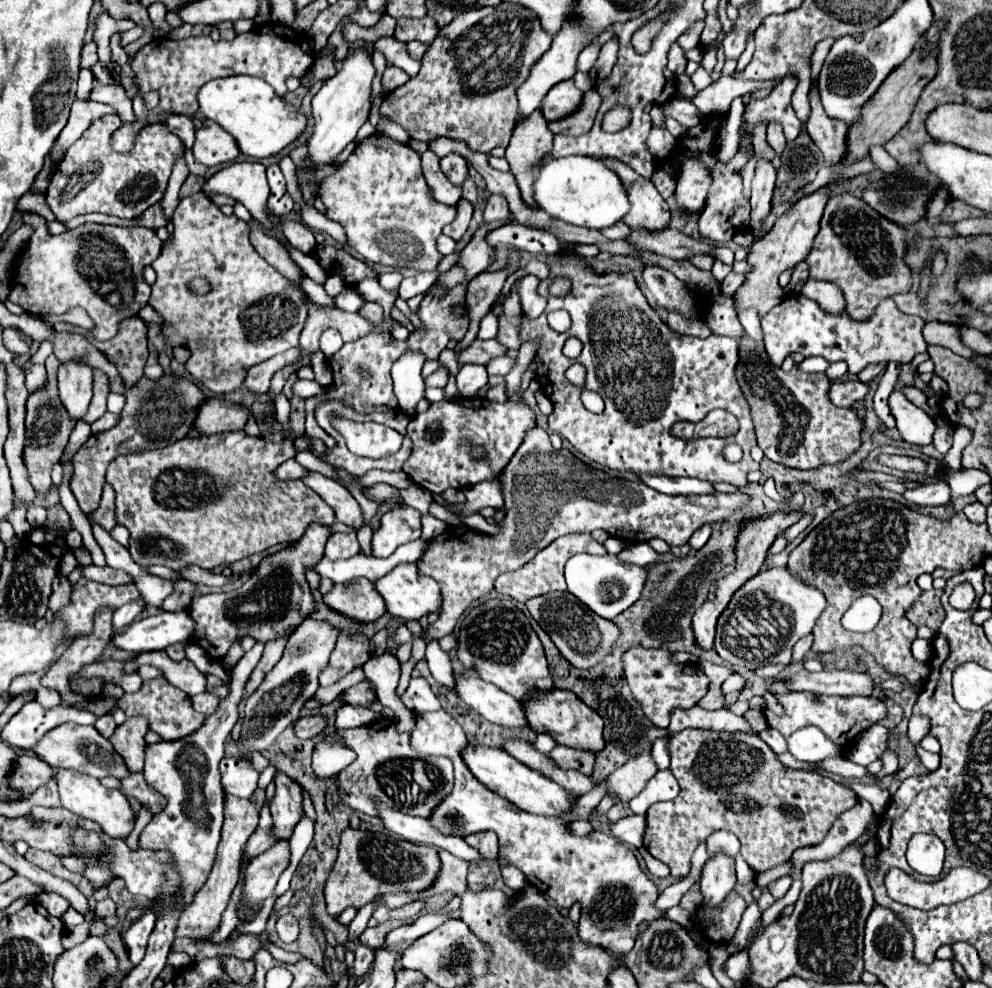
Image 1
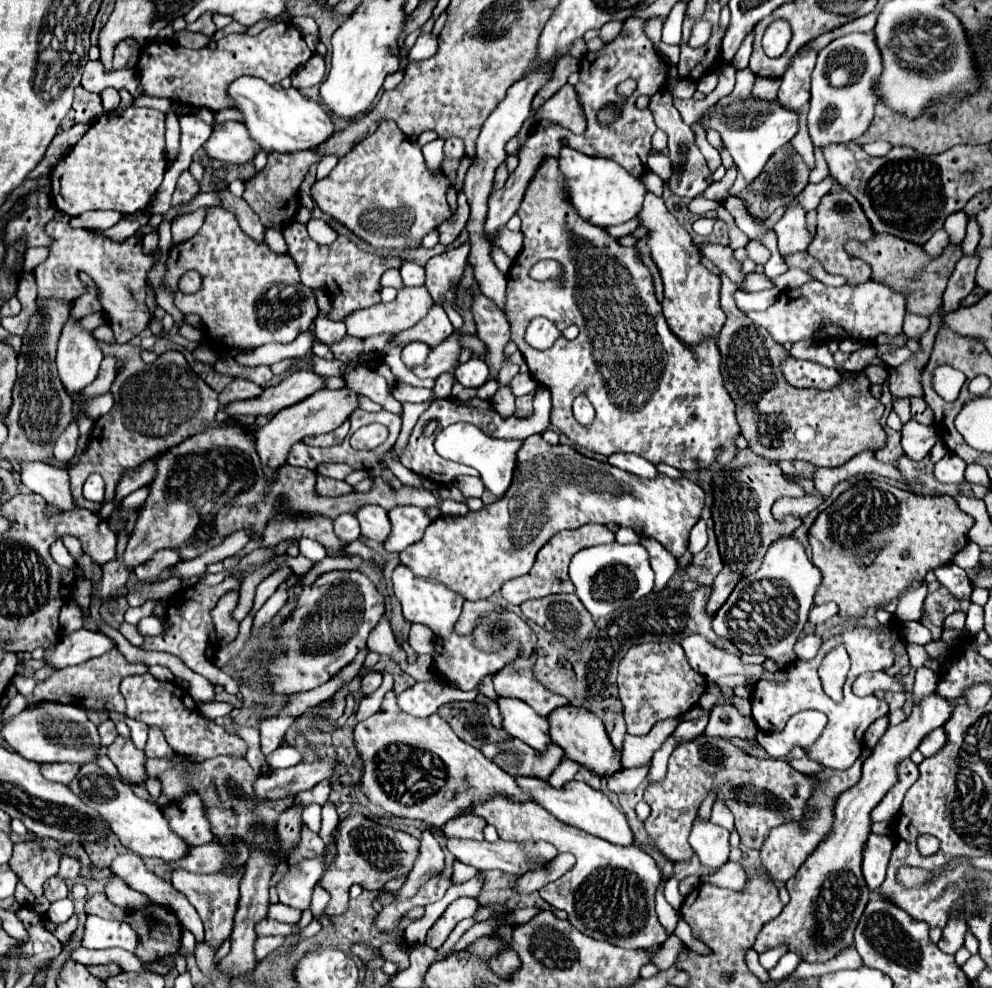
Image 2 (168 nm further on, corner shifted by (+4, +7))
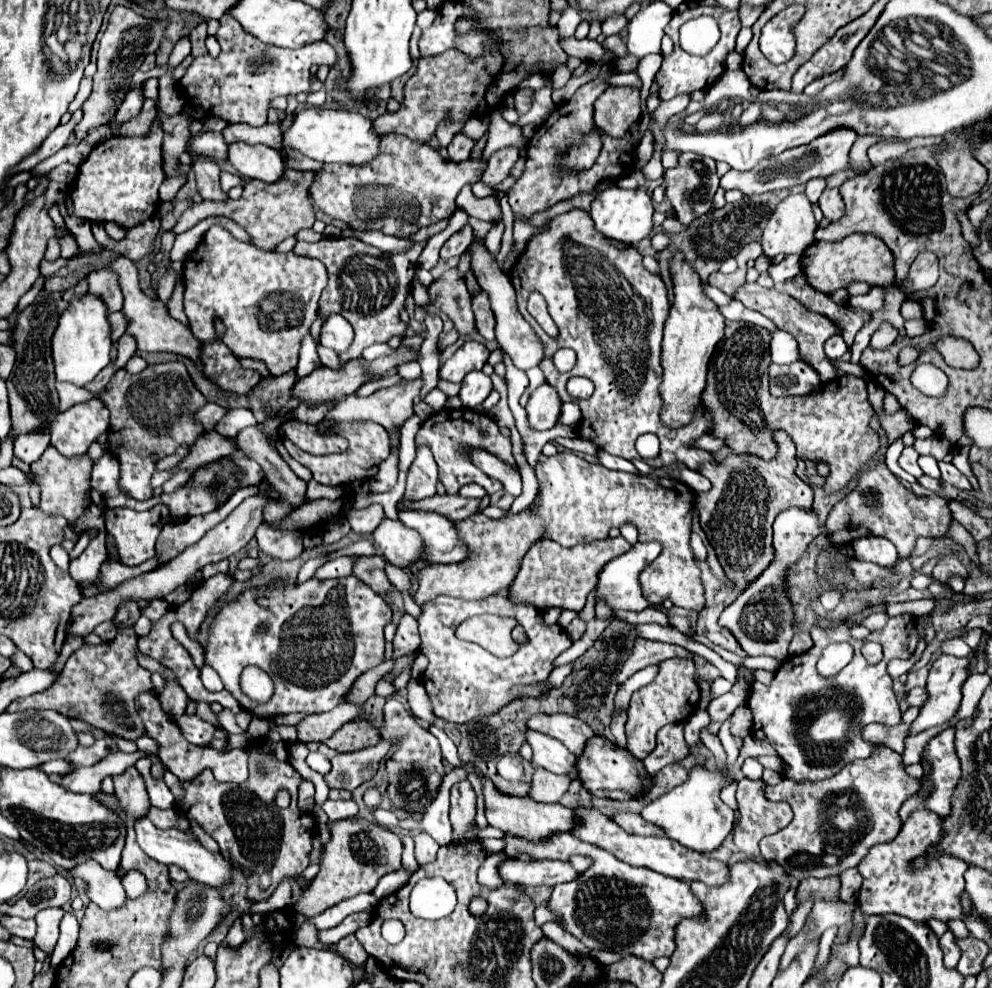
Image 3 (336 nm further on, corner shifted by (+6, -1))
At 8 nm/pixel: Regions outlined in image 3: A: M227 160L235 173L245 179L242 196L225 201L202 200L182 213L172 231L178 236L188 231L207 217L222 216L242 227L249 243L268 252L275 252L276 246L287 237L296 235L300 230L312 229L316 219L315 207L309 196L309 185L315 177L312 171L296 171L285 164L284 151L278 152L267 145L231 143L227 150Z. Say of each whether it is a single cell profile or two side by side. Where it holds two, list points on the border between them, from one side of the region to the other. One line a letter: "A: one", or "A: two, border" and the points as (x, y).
A: two, border (286, 167), (283, 170), (282, 176), (275, 182), (245, 179)

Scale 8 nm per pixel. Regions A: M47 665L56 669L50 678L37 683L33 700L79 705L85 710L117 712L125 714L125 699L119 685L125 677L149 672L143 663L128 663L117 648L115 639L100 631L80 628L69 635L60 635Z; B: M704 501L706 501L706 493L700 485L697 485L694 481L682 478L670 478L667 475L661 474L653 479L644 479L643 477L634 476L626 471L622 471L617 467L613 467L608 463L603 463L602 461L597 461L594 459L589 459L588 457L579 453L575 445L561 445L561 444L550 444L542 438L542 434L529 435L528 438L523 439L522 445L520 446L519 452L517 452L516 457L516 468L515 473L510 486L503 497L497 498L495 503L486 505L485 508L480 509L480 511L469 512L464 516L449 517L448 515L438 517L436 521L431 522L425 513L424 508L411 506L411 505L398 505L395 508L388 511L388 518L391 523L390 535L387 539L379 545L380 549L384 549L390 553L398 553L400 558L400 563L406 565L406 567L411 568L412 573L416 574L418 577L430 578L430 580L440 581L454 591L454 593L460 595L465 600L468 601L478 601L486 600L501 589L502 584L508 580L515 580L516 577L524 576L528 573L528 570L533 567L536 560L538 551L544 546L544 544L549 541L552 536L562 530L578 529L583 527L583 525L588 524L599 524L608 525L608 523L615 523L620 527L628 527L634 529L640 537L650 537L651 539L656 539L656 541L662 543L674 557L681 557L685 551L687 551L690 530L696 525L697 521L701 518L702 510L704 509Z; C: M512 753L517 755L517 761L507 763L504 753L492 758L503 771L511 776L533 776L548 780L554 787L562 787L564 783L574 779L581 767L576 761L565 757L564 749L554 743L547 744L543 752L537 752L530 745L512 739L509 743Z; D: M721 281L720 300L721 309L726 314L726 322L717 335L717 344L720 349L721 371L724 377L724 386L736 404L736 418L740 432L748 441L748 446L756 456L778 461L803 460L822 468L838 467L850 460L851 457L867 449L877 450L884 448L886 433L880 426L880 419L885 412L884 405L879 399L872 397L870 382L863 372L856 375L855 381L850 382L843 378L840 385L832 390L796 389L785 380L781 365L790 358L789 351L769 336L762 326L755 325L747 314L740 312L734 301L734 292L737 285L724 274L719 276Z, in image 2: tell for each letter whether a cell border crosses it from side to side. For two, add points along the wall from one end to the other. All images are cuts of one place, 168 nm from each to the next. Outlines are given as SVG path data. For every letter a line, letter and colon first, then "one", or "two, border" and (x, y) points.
A: two, border (116, 648), (111, 648), (99, 656), (77, 664), (63, 666), (56, 670)
B: two, border (431, 522), (424, 530), (423, 535), (414, 543), (404, 548), (399, 554)
C: two, border (567, 758), (560, 762), (547, 779)
D: one

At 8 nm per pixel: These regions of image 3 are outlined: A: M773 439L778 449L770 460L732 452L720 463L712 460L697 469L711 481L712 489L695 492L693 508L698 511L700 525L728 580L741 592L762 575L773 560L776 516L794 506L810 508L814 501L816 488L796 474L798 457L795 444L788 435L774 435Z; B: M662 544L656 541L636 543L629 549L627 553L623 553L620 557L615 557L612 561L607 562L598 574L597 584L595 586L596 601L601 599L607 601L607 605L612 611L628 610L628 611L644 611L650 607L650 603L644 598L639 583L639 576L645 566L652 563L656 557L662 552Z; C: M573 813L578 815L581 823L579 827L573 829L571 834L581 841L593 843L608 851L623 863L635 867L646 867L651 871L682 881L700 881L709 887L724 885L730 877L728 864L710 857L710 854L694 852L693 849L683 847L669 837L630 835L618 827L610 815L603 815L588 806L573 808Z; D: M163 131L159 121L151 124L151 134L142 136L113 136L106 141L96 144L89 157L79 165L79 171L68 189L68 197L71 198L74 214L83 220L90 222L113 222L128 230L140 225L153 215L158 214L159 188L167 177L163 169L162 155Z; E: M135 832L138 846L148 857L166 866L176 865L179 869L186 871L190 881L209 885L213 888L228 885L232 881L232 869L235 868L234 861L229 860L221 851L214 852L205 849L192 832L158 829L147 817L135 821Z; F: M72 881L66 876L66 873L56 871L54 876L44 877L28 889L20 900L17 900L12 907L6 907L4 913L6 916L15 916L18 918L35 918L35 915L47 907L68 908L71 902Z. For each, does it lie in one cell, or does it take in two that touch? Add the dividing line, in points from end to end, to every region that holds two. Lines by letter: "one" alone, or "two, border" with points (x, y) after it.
A: one
B: one
C: one
D: one
E: one
F: one

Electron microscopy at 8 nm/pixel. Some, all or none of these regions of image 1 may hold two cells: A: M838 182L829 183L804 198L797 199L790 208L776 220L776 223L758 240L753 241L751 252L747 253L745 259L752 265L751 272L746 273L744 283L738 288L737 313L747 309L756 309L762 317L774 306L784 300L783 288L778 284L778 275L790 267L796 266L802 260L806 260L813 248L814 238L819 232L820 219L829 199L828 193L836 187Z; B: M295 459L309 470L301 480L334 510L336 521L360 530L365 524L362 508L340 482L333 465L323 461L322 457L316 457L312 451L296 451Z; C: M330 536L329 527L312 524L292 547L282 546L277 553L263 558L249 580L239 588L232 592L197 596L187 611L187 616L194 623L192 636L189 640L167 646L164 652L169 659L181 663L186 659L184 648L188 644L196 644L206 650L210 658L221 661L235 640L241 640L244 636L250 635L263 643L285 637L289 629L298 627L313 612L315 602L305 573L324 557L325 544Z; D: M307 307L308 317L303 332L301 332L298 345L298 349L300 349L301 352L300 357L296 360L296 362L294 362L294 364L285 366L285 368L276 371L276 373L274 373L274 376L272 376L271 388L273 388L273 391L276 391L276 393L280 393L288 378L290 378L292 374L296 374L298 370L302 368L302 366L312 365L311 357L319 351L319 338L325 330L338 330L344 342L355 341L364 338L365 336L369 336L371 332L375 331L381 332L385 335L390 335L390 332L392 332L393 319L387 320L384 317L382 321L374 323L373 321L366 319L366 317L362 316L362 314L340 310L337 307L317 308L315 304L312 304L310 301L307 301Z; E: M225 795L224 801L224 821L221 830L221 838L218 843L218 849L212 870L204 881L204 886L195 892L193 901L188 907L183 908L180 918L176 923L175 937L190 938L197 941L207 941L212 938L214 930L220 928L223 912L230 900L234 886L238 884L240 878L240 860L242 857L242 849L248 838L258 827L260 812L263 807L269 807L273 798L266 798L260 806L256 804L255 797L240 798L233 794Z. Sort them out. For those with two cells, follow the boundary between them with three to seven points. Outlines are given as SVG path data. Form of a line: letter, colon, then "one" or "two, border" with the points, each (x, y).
A: one
B: two, border (309, 471), (318, 471), (331, 479), (339, 481)
C: one
D: one
E: one

